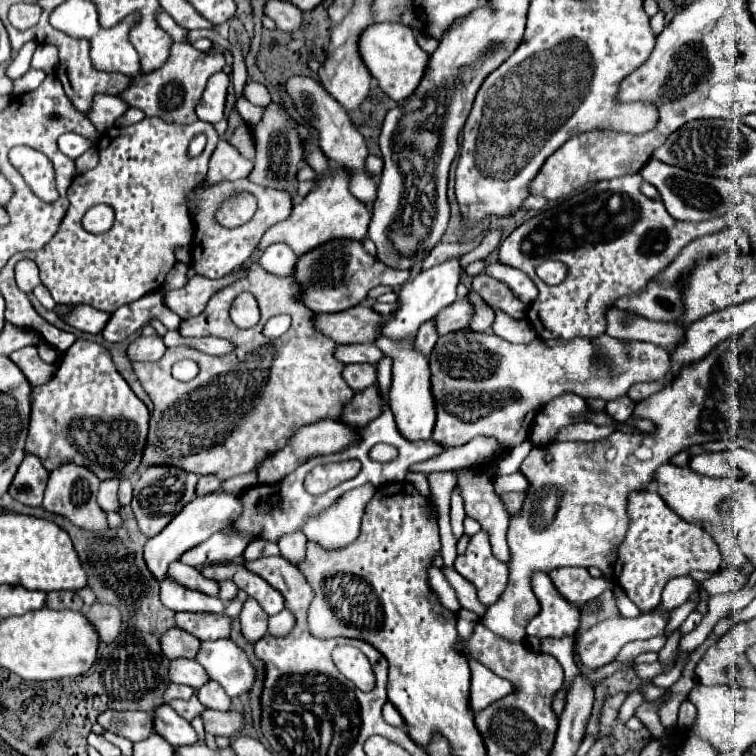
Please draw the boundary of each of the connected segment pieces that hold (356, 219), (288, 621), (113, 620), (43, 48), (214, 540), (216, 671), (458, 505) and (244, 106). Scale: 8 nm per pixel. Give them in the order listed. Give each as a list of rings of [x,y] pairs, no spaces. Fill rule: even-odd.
[[[336,167],[332,173],[324,175],[318,185],[300,203],[294,205],[288,219],[276,223],[264,233],[260,241],[260,251],[252,257],[252,261],[256,261],[264,253],[264,249],[276,241],[288,243],[296,255],[302,255],[308,249],[314,249],[330,239],[364,239],[368,231],[368,221],[372,219],[372,209],[370,205],[364,205],[362,201],[356,201],[356,197],[352,197],[352,191],[348,189],[350,179],[352,173],[342,167]]]
[[[284,609],[268,619],[268,633],[272,637],[282,637],[292,631],[292,625],[294,625],[294,617],[292,617],[290,609]]]
[[[94,603],[86,613],[88,623],[100,633],[100,641],[110,643],[120,633],[120,611],[114,605]]]
[[[38,44],[34,53],[34,69],[54,73],[58,65],[58,49],[52,44]]]
[[[216,533],[208,541],[204,541],[204,543],[192,547],[190,551],[186,551],[180,557],[180,561],[200,569],[202,565],[210,565],[210,563],[234,561],[236,557],[242,555],[244,549],[246,549],[246,541],[240,539],[238,535],[232,535],[230,539],[226,539],[226,537],[222,537],[222,533]]]
[[[230,639],[202,641],[196,661],[204,667],[212,681],[218,681],[224,687],[228,697],[246,693],[256,677],[246,653]]]
[[[454,489],[451,494],[450,518],[452,533],[456,539],[459,539],[464,534],[463,521],[465,516],[462,496],[458,495],[458,491]]]
[[[240,99],[240,101],[238,101],[238,111],[240,111],[242,119],[244,119],[246,123],[250,123],[252,127],[256,127],[256,125],[262,121],[262,117],[264,117],[264,107],[254,107],[254,105],[248,103],[246,99]]]

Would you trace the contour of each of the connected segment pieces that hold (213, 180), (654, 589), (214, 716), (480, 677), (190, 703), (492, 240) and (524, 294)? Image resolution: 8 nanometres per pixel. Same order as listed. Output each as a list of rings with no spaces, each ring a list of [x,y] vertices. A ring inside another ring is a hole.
[[[221,136],[220,143],[210,159],[210,169],[202,187],[212,187],[212,185],[218,185],[220,181],[236,181],[236,179],[248,177],[250,171],[252,171],[252,161],[248,161],[246,157],[240,157],[240,153],[236,153],[236,149],[224,143]]]
[[[642,489],[628,495],[628,533],[618,549],[618,555],[612,564],[612,572],[620,587],[630,593],[630,601],[642,611],[648,613],[658,607],[664,585],[678,575],[688,575],[690,571],[708,571],[718,573],[724,565],[718,543],[696,525],[682,521],[656,491]]]
[[[206,709],[202,713],[202,721],[204,721],[204,729],[206,733],[218,737],[218,735],[224,735],[224,737],[232,737],[236,733],[240,733],[242,729],[242,715],[238,713],[230,713],[230,711],[214,711],[214,709]]]
[[[464,649],[464,655],[466,655],[470,671],[472,671],[472,687],[470,687],[472,711],[480,711],[484,707],[492,705],[492,701],[498,701],[500,697],[506,697],[508,693],[516,693],[516,687],[510,681],[494,675],[490,669],[480,665],[466,649]]]
[[[192,695],[188,701],[184,699],[174,699],[170,701],[170,707],[180,715],[184,717],[186,721],[192,721],[196,715],[200,715],[200,711],[204,711],[204,707],[200,705],[200,699],[196,695]]]
[[[490,229],[490,231],[486,233],[486,237],[482,239],[482,243],[480,243],[476,249],[472,249],[472,251],[466,253],[466,255],[462,255],[460,265],[466,267],[466,265],[472,263],[472,261],[478,261],[478,259],[482,259],[482,257],[488,257],[488,253],[494,251],[494,249],[500,245],[500,239],[502,239],[502,229]]]
[[[494,261],[494,263],[486,265],[486,273],[492,275],[494,279],[508,283],[508,287],[514,291],[514,295],[520,301],[524,301],[526,305],[530,305],[538,297],[538,289],[536,289],[534,281],[530,277],[526,277],[526,273],[520,273],[520,269],[512,269],[510,265],[500,265],[500,261]]]

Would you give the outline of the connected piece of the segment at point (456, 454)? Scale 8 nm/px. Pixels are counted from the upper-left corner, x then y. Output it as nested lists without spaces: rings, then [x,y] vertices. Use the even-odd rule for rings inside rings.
[[[476,437],[470,443],[462,445],[462,447],[452,447],[442,451],[440,455],[422,461],[422,463],[414,463],[410,467],[410,471],[422,471],[422,473],[434,473],[434,471],[450,471],[454,467],[470,467],[470,465],[478,465],[480,461],[488,461],[494,459],[498,453],[498,445],[496,439],[490,437]]]

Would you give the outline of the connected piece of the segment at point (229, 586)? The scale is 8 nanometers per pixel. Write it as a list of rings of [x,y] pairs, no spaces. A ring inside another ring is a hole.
[[[224,581],[224,583],[220,583],[220,595],[218,595],[218,597],[220,597],[222,603],[236,599],[236,595],[238,595],[238,589],[236,589],[236,585],[234,585],[232,581]]]

